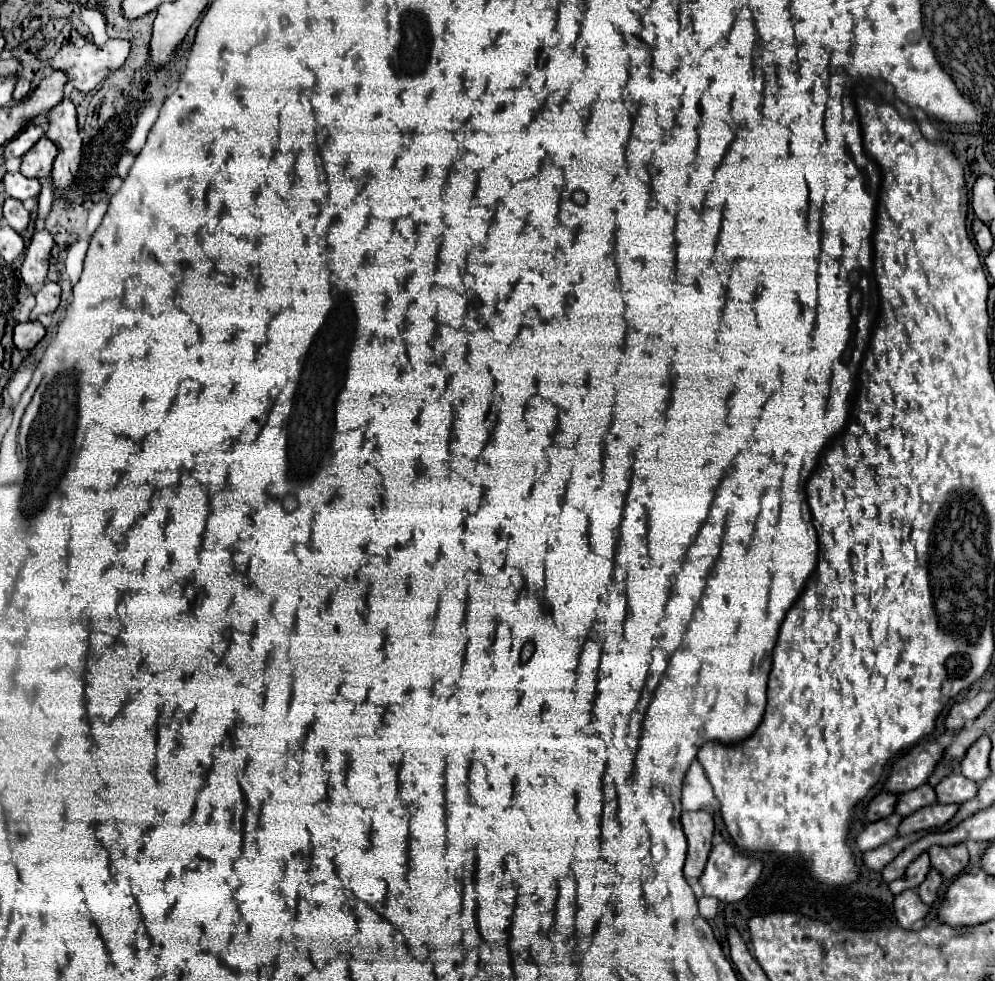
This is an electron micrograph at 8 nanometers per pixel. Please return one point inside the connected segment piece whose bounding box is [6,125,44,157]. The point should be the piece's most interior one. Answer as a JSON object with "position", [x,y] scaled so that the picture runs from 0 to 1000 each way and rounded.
{"position":[29,140]}

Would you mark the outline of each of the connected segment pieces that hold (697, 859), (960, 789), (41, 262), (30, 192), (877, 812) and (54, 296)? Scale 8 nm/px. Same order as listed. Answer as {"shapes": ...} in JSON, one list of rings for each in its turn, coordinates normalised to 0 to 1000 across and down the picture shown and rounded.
{"shapes":[[[[687,827],[685,829],[685,843],[691,855],[691,874],[687,882],[689,894],[704,894],[716,865],[716,851],[718,851],[718,837],[716,831],[710,827]]],[[[957,788],[951,794],[947,794],[945,800],[941,802],[943,819],[963,819],[965,821],[981,812],[981,804],[983,804],[983,798],[973,796],[967,788]]],[[[38,233],[32,242],[32,248],[26,254],[24,268],[22,268],[22,284],[28,293],[42,291],[48,278],[48,262],[54,246],[46,233]]],[[[6,176],[4,189],[6,189],[6,197],[18,205],[40,199],[40,185],[28,182],[22,176]]],[[[892,806],[884,808],[872,821],[872,837],[882,837],[896,831],[898,823],[901,823],[901,808],[892,808]]],[[[46,288],[36,299],[36,313],[30,319],[30,325],[36,325],[42,319],[54,319],[60,309],[60,291],[58,288]]]]}

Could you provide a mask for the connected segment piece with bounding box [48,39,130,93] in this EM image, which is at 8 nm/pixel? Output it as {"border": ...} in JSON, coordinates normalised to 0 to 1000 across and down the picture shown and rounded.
{"border":[[[111,40],[107,42],[103,48],[96,48],[94,44],[86,44],[84,48],[62,48],[58,58],[50,60],[48,64],[54,70],[62,70],[68,78],[70,85],[66,89],[66,95],[70,91],[78,91],[78,93],[92,93],[94,89],[98,89],[111,74],[115,74],[117,70],[121,70],[125,66],[125,62],[131,56],[131,42],[127,40]]]}

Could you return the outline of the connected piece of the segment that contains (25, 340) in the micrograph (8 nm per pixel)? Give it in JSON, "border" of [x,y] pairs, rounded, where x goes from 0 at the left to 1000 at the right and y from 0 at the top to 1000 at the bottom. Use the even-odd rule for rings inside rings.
{"border":[[[40,327],[18,329],[14,335],[14,350],[18,356],[34,356],[34,352],[44,344],[44,333]]]}

